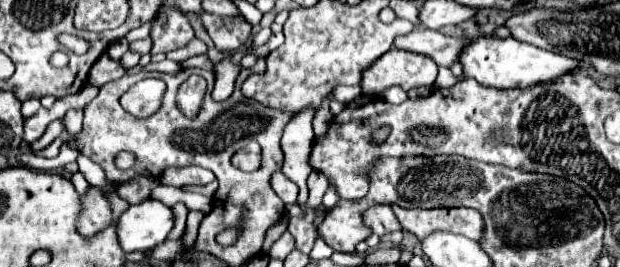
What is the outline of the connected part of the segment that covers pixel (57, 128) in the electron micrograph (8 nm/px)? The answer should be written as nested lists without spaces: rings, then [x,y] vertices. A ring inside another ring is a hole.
[[[55,120],[55,122],[51,122],[51,126],[49,126],[47,132],[43,134],[43,138],[39,138],[39,142],[33,142],[31,148],[33,148],[33,150],[43,150],[45,146],[49,146],[55,138],[59,138],[59,136],[63,136],[63,134],[65,134],[63,120]]]

